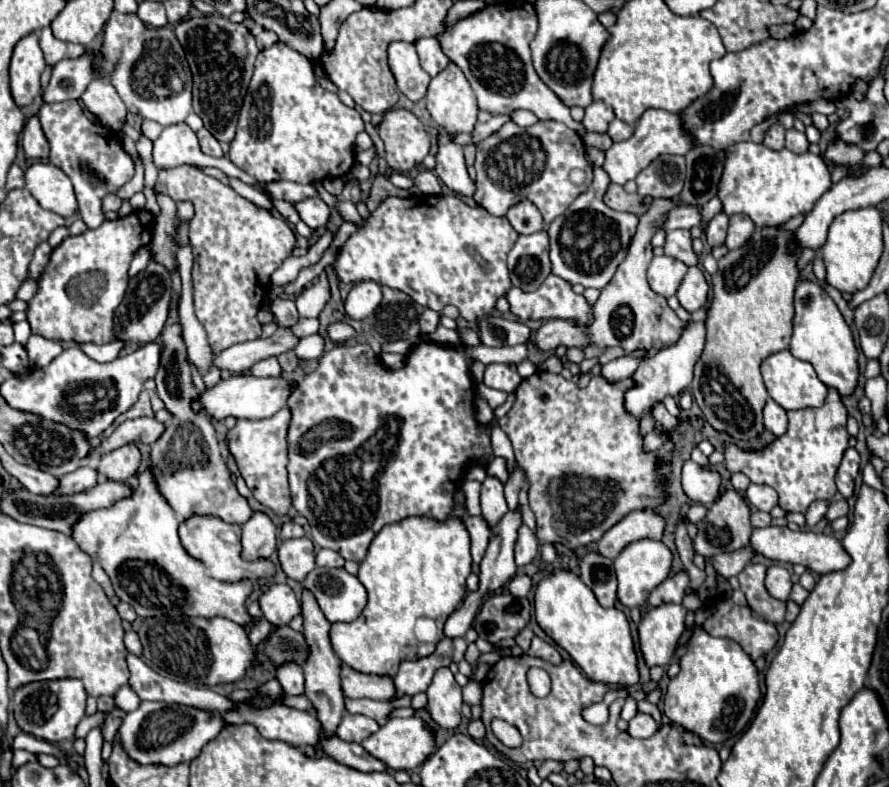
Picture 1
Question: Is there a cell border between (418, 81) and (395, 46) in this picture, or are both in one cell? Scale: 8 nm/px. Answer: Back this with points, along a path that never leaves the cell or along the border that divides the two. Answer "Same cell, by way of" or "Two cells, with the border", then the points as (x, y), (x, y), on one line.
Same cell, by way of (403, 52)

